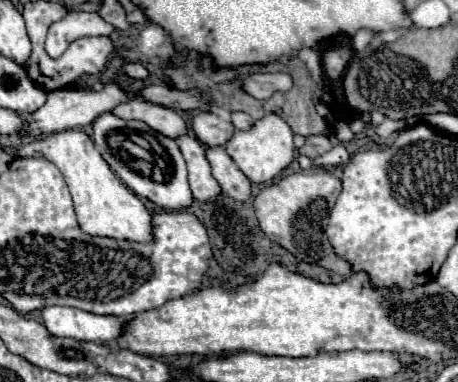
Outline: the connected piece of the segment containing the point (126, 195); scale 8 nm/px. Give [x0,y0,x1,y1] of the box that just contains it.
[16,130,154,244]

